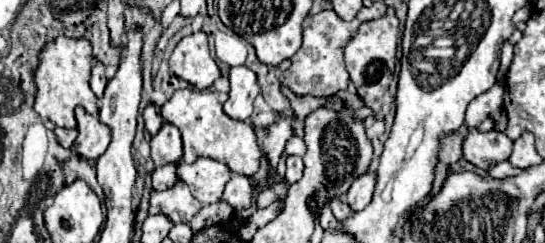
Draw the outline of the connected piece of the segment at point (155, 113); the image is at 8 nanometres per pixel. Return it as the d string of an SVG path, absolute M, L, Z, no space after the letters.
M149 104L143 112L143 120L145 120L145 128L151 136L155 136L159 132L159 126L163 126L163 118L161 118L161 108Z

